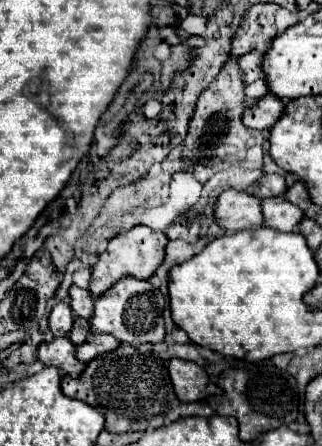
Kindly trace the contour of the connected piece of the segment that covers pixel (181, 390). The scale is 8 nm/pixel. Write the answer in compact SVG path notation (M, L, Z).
M181 358L169 360L169 376L171 376L171 382L173 382L175 394L177 394L177 398L182 403L201 400L204 395L203 391L206 389L207 384L209 384L209 376L201 366L197 366L195 362L189 362L189 360L181 360Z

